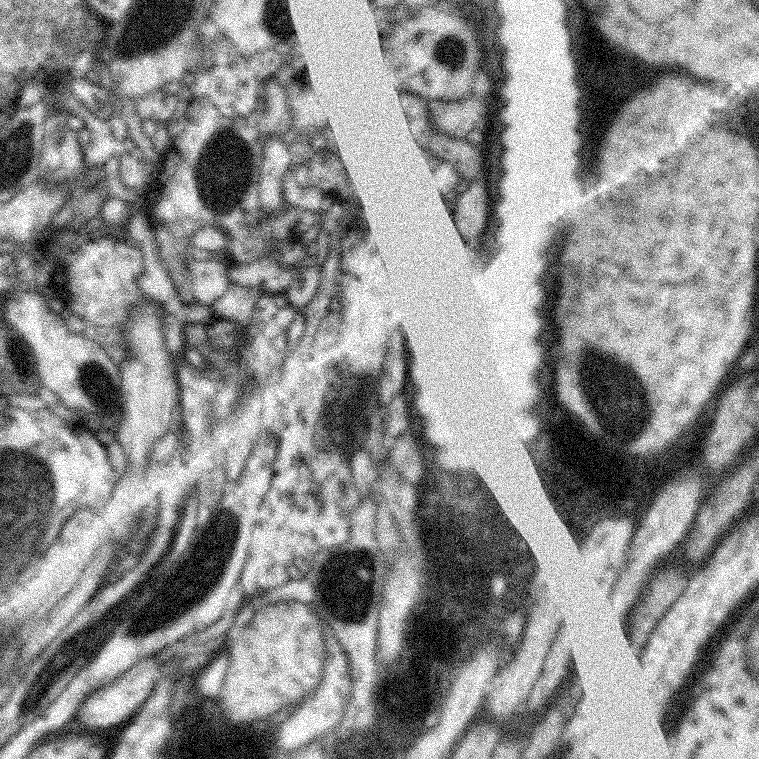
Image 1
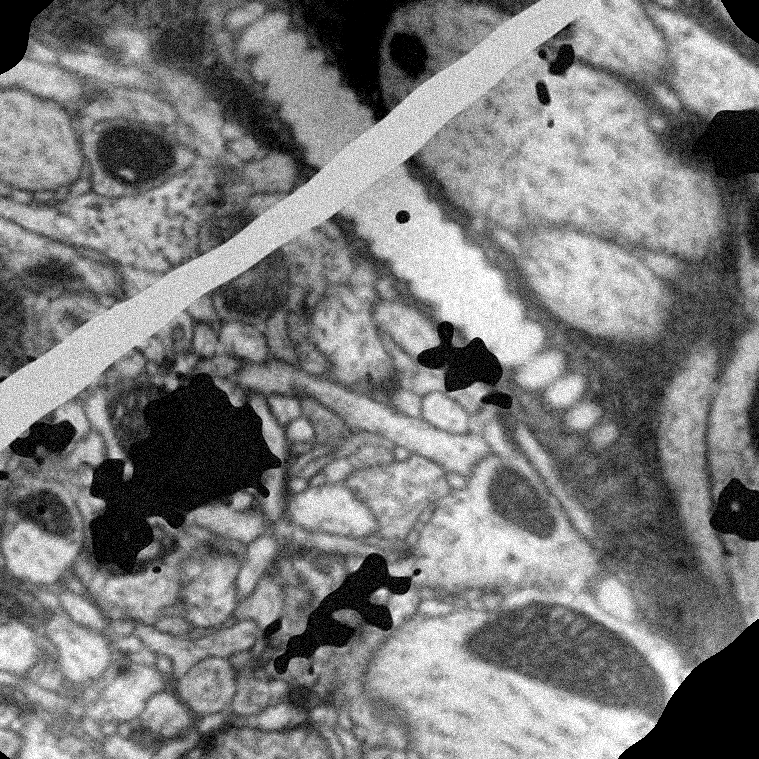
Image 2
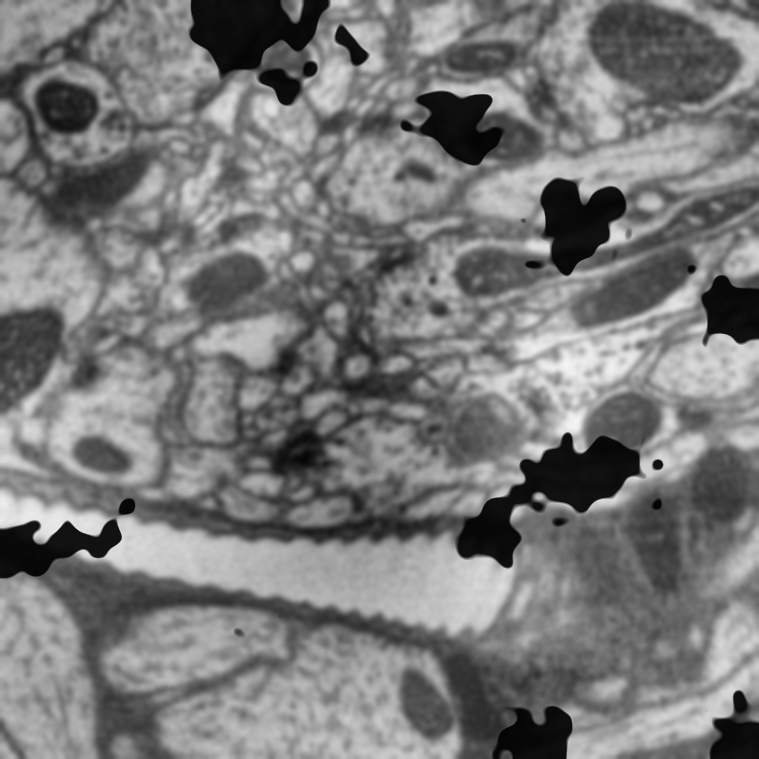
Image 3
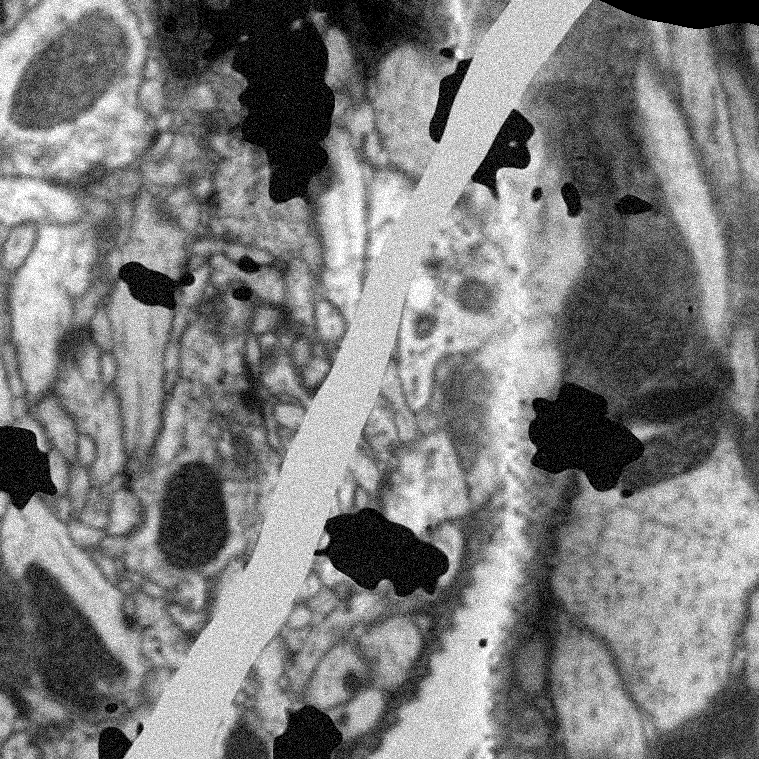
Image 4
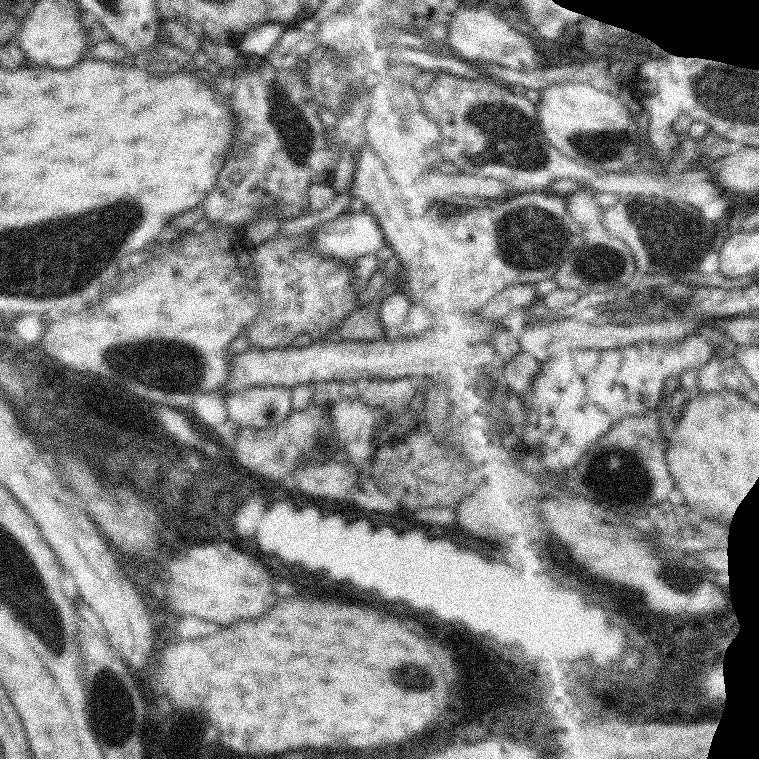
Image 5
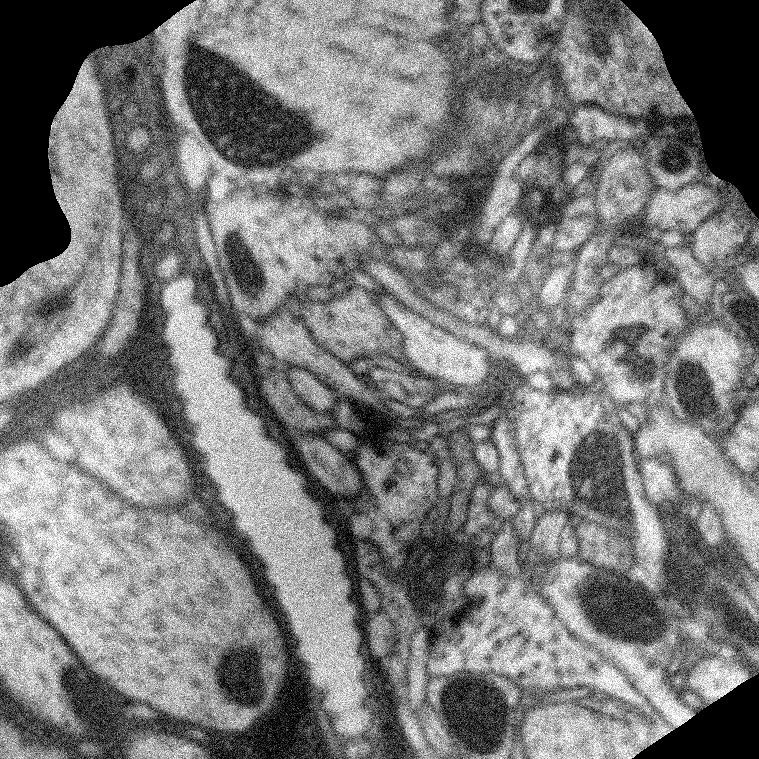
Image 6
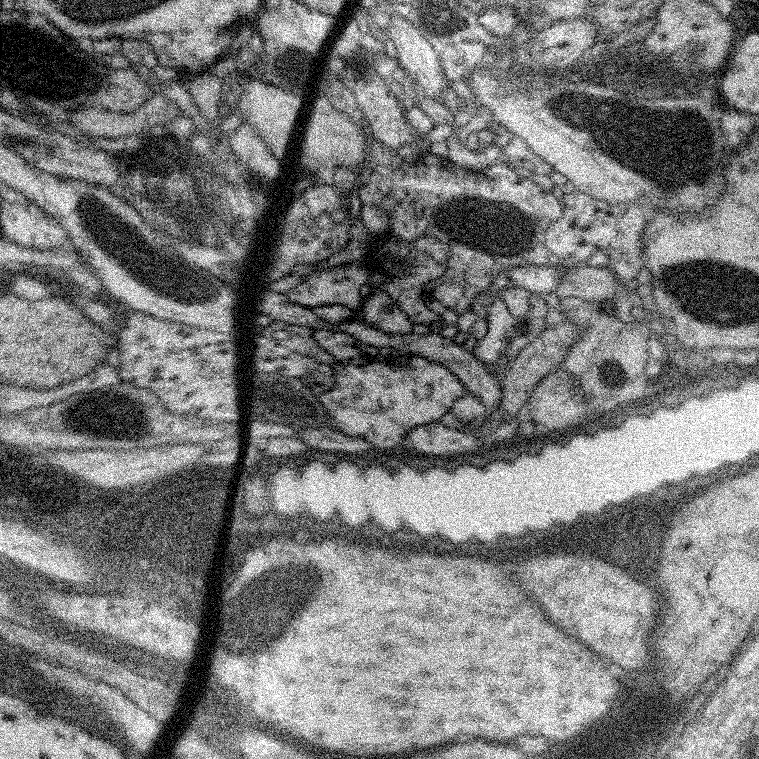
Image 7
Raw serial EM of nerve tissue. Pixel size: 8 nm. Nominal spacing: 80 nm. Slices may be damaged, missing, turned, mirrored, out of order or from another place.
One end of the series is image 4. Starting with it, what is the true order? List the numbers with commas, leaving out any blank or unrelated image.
4, 7, 1, 3, 6, 2, 5

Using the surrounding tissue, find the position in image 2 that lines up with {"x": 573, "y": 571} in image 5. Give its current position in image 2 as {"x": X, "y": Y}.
{"x": 221, "y": 77}

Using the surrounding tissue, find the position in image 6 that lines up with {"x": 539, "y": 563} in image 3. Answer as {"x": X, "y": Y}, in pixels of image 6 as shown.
{"x": 364, "y": 691}

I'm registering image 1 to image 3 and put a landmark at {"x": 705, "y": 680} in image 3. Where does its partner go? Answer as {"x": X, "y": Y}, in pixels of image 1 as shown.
{"x": 529, "y": 676}

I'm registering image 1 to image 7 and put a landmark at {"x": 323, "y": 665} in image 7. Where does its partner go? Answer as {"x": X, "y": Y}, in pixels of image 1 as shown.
{"x": 662, "y": 330}

